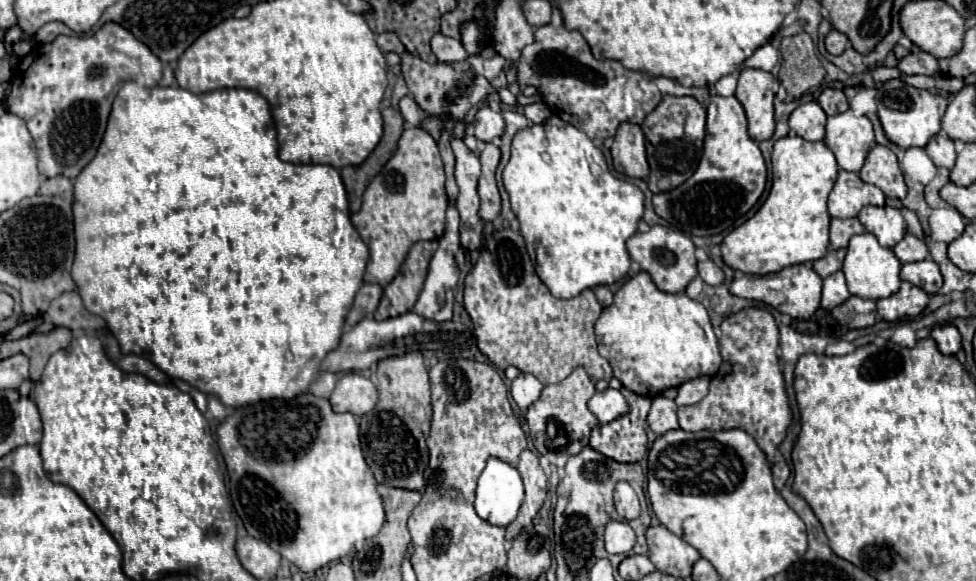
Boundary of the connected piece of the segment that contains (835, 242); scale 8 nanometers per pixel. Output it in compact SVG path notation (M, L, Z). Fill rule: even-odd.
M832 218L832 224L830 224L830 244L834 250L838 248L846 248L850 238L854 234L862 234L864 232L864 226L860 224L858 218Z

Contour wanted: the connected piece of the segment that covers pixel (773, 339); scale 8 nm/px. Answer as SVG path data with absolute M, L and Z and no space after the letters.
M744 308L732 316L728 316L722 326L720 336L720 352L722 352L722 368L718 372L720 378L712 378L710 392L698 404L680 406L678 420L682 430L732 430L740 428L750 436L756 436L760 448L764 448L774 474L774 484L778 490L786 484L790 476L790 468L782 458L778 446L782 444L786 430L792 422L790 400L784 388L784 376L778 366L778 326L774 316L762 308Z

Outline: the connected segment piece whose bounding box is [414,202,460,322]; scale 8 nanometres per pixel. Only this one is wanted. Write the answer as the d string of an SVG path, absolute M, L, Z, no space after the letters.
M450 202L448 206L448 212L446 212L446 232L444 236L438 240L438 250L434 252L432 260L430 260L430 268L428 268L428 276L426 276L426 282L424 282L424 288L420 292L420 298L414 306L414 312L424 316L424 318L430 318L430 320L438 320L438 322L444 322L444 320L452 320L452 304L454 304L454 292L458 288L458 280L460 280L460 268L458 268L458 250L460 250L460 233L459 233L459 212Z

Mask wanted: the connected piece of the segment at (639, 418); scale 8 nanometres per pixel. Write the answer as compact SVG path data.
M620 388L630 404L630 412L614 420L612 424L600 424L592 430L590 448L616 460L616 462L640 462L646 454L646 416L650 400L628 388Z

